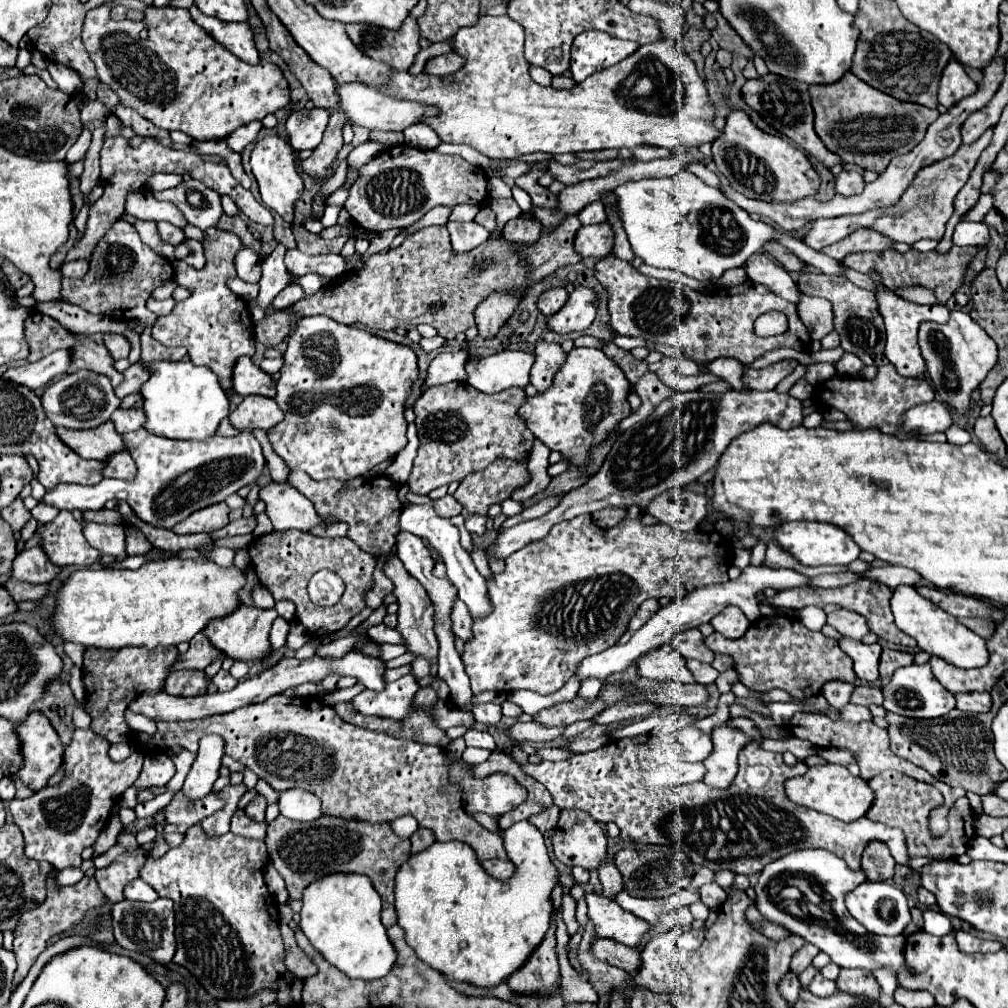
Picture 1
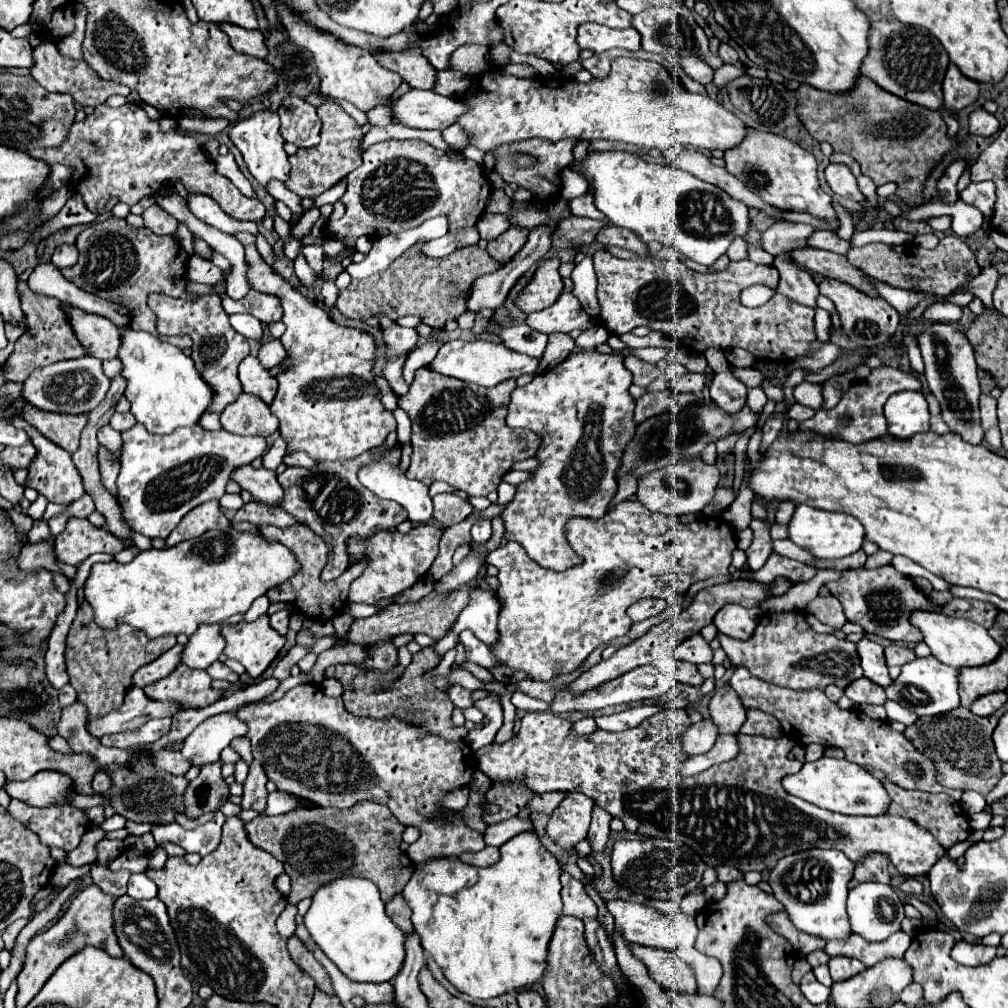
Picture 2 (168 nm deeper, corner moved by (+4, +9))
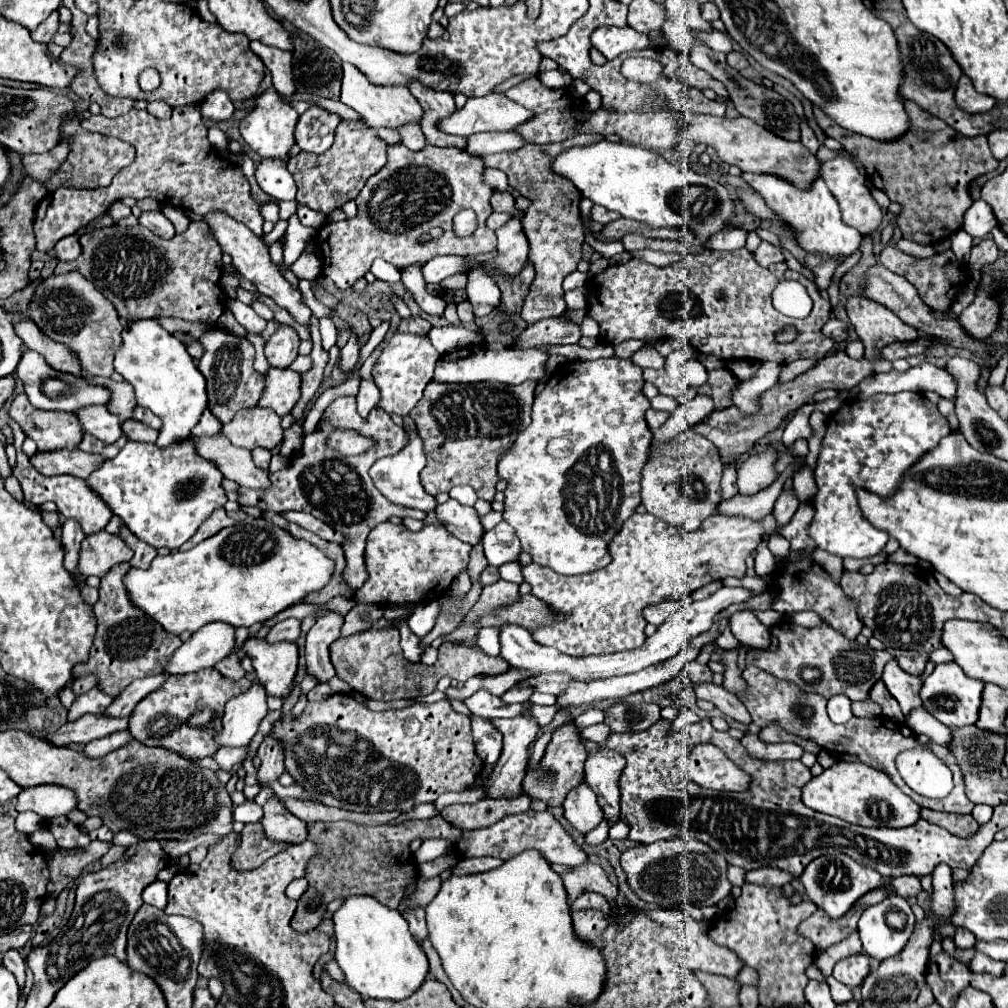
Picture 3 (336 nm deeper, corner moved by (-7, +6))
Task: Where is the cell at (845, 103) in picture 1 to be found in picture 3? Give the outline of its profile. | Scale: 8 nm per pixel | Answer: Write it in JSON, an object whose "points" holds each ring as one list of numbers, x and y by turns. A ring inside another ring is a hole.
{"points":[[904,99,904,105,910,115,910,131,902,139,890,143,850,133,838,127,816,107,814,115,828,137,840,141,844,145,844,151,860,159,870,183,882,189,890,197,890,201,902,205,902,211,896,215,902,237,920,245,936,245,950,239,952,233,962,229,964,213,972,205,970,183,976,177,994,171,998,167,998,161,992,157,988,139,984,135,964,137,942,119,932,117,928,111,920,109,914,101]]}

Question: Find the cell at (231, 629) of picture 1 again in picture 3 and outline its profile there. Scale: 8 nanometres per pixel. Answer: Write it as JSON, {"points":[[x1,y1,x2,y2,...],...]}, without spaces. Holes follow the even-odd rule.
{"points":[[250,637,244,647,246,655,256,663,256,675,268,695,286,699,294,689,298,671,298,647,294,643,268,645,266,639]]}

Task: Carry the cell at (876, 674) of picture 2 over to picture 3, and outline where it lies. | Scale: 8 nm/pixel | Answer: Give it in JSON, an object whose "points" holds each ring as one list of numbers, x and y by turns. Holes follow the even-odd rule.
{"points":[[892,659,890,665,884,667,882,681,886,683,886,687,888,687,888,691,892,693,892,697,900,703,900,709,902,709,904,717,908,717,912,709,922,707,922,699,920,699,922,677,908,675,908,673,902,671,900,665]]}

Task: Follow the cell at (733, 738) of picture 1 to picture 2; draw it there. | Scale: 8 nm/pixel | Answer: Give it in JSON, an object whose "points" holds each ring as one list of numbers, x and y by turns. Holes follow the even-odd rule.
{"points":[[721,688,713,694,709,714,719,728,719,734,737,734,746,720,746,710,731,688]]}

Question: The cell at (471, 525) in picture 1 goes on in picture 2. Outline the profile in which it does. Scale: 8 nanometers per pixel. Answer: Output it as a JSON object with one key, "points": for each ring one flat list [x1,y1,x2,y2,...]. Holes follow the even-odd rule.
{"points":[[487,518,477,520,471,528,471,538,479,544,485,544,491,538,491,520,487,520]]}

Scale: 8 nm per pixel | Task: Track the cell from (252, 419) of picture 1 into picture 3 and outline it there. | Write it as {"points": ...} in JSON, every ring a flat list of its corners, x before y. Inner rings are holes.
{"points":[[262,407,242,409,234,415,234,419,222,427,222,433,238,447,244,449,274,449,282,443,282,427,280,417]]}

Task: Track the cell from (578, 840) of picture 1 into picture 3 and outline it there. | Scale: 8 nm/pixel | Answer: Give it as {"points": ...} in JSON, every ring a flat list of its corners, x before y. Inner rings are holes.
{"points":[[584,781,566,795,564,815,582,833,588,833,590,829,594,829,604,817,602,807,594,797,594,791]]}

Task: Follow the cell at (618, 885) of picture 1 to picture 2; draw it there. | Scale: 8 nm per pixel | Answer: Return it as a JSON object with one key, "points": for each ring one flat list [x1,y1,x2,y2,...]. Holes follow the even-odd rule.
{"points":[[595,806,595,810,593,810,593,820,591,820,589,834,587,834,587,842,591,844,591,850,593,850,593,852,603,852,603,850,605,850,611,818,613,818,611,814,607,814,603,808]]}

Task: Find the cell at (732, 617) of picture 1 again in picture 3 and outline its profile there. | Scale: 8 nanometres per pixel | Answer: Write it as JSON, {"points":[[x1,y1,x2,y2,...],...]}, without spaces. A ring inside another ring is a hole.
{"points":[[738,611,730,617,730,627,732,627,732,633,734,637,750,647,750,649,766,649,770,647,770,633,768,633,768,627,762,625,754,613,750,611]]}

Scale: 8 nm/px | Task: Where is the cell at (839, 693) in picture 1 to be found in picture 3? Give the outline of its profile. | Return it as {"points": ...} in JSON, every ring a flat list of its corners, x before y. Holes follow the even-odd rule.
{"points":[[834,695,832,699,828,699,828,717,834,723,846,723,852,717,850,703,852,701,846,695]]}

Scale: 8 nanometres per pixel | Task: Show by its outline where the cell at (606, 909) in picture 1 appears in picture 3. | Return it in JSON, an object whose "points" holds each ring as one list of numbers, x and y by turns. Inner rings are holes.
{"points":[[656,909,656,911,646,911,654,921,666,925,666,927,672,927,676,929,678,937,680,937,680,943,684,947,684,957,686,957,686,963,694,969,694,971,704,971,704,973,714,973,714,975,726,975,726,977,736,977,740,971,742,971,742,959,722,947,722,945,716,945,714,941,710,941,710,937,700,929,700,925,682,909]]}

